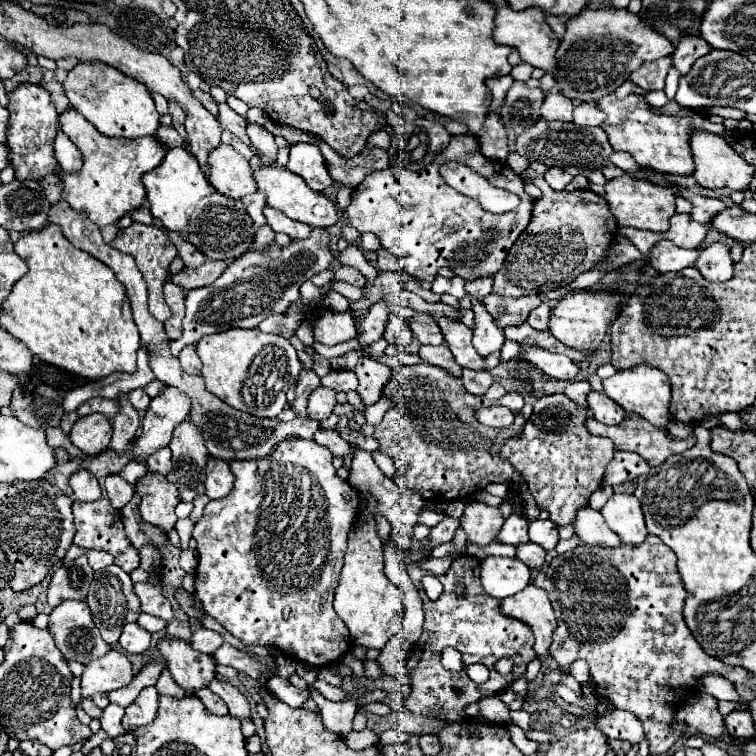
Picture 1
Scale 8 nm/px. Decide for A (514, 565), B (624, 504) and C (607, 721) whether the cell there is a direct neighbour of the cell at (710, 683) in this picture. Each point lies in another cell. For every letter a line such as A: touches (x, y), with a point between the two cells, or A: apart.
A: apart
B: apart
C: apart

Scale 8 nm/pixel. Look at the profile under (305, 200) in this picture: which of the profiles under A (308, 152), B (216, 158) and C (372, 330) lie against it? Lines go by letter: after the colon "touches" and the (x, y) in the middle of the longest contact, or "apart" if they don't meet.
A: touches (303, 179)
B: touches (253, 179)
C: apart

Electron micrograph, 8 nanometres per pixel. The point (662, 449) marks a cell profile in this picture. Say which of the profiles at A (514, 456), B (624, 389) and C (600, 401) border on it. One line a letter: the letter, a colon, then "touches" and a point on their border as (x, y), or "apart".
A: touches (597, 435)
B: touches (647, 420)
C: touches (605, 423)

